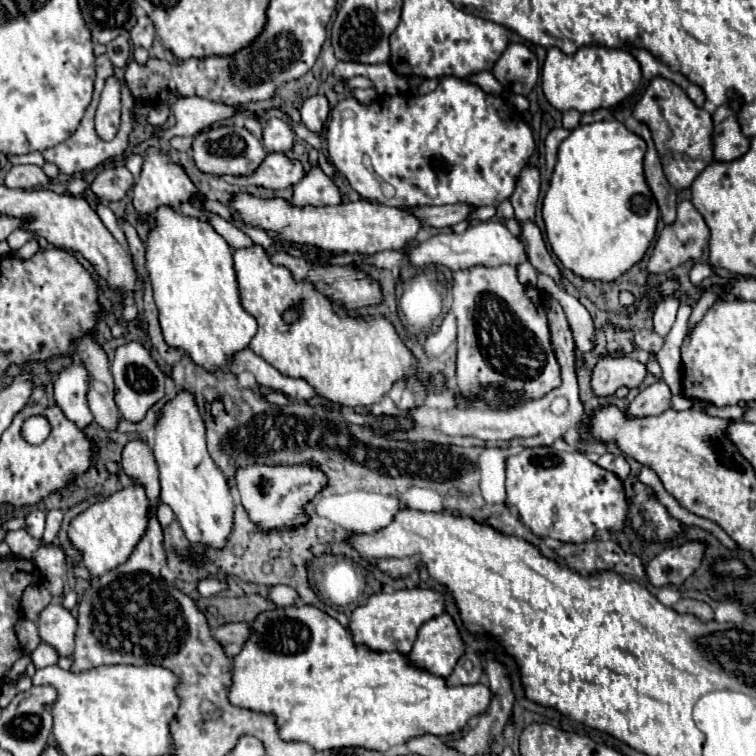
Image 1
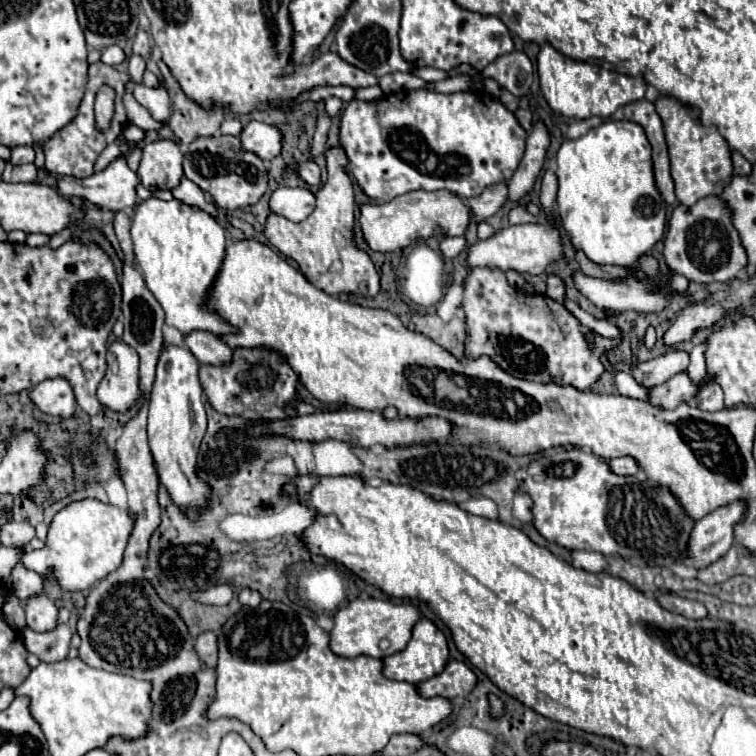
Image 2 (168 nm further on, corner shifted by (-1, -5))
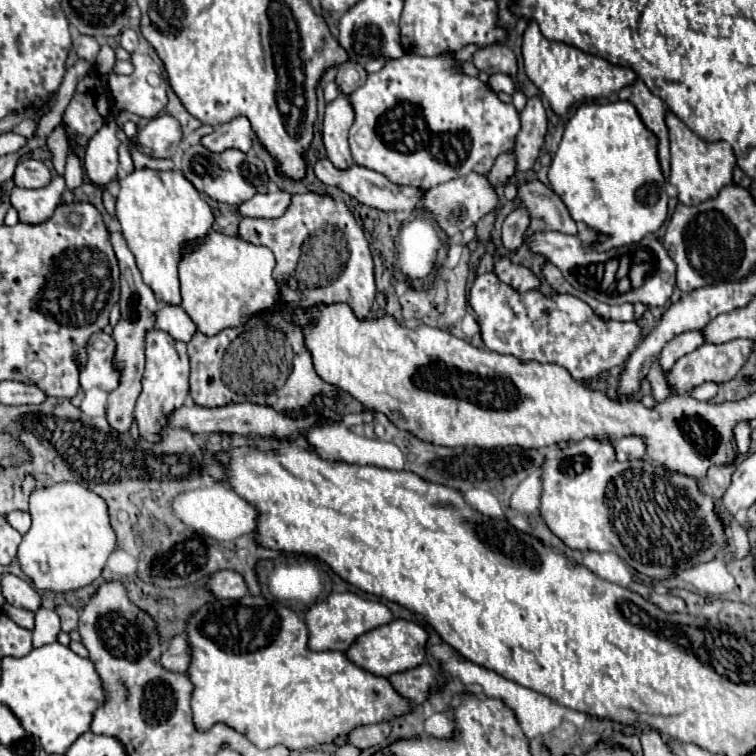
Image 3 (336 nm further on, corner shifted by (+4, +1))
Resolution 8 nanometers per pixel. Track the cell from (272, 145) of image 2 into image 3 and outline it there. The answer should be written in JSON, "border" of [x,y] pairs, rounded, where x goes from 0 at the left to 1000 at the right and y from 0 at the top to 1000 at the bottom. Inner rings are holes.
{"border":[[[310,155],[302,163],[286,165],[283,173],[272,181],[267,181],[265,189],[270,189],[278,200],[294,202],[296,197],[317,197],[317,200],[331,200],[336,184],[333,165],[325,155]]]}

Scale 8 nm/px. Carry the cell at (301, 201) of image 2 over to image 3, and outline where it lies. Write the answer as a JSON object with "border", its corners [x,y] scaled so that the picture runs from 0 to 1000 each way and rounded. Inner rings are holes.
{"border":[[[365,250],[357,255],[339,255],[331,266],[317,271],[320,287],[370,287],[381,276],[386,258],[381,253]]]}

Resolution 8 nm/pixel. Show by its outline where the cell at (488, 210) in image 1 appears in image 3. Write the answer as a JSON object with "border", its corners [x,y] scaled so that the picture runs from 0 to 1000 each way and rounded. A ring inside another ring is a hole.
{"border":[[[712,128],[698,131],[693,147],[688,149],[688,160],[690,168],[683,181],[680,205],[683,205],[683,224],[693,229],[704,224],[722,179],[722,149]]]}

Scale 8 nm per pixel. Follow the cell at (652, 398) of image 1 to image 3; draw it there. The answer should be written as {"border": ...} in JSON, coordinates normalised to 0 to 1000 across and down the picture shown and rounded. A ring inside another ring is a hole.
{"border":[[[971,448],[955,456],[926,456],[921,464],[905,470],[902,475],[897,475],[892,480],[892,485],[881,493],[884,501],[884,512],[889,515],[892,522],[902,522],[902,520],[913,520],[915,512],[923,512],[934,504],[944,504],[944,507],[958,507],[974,499],[974,493],[984,485],[984,480],[989,478],[989,470],[995,467],[995,451],[992,448]]]}

